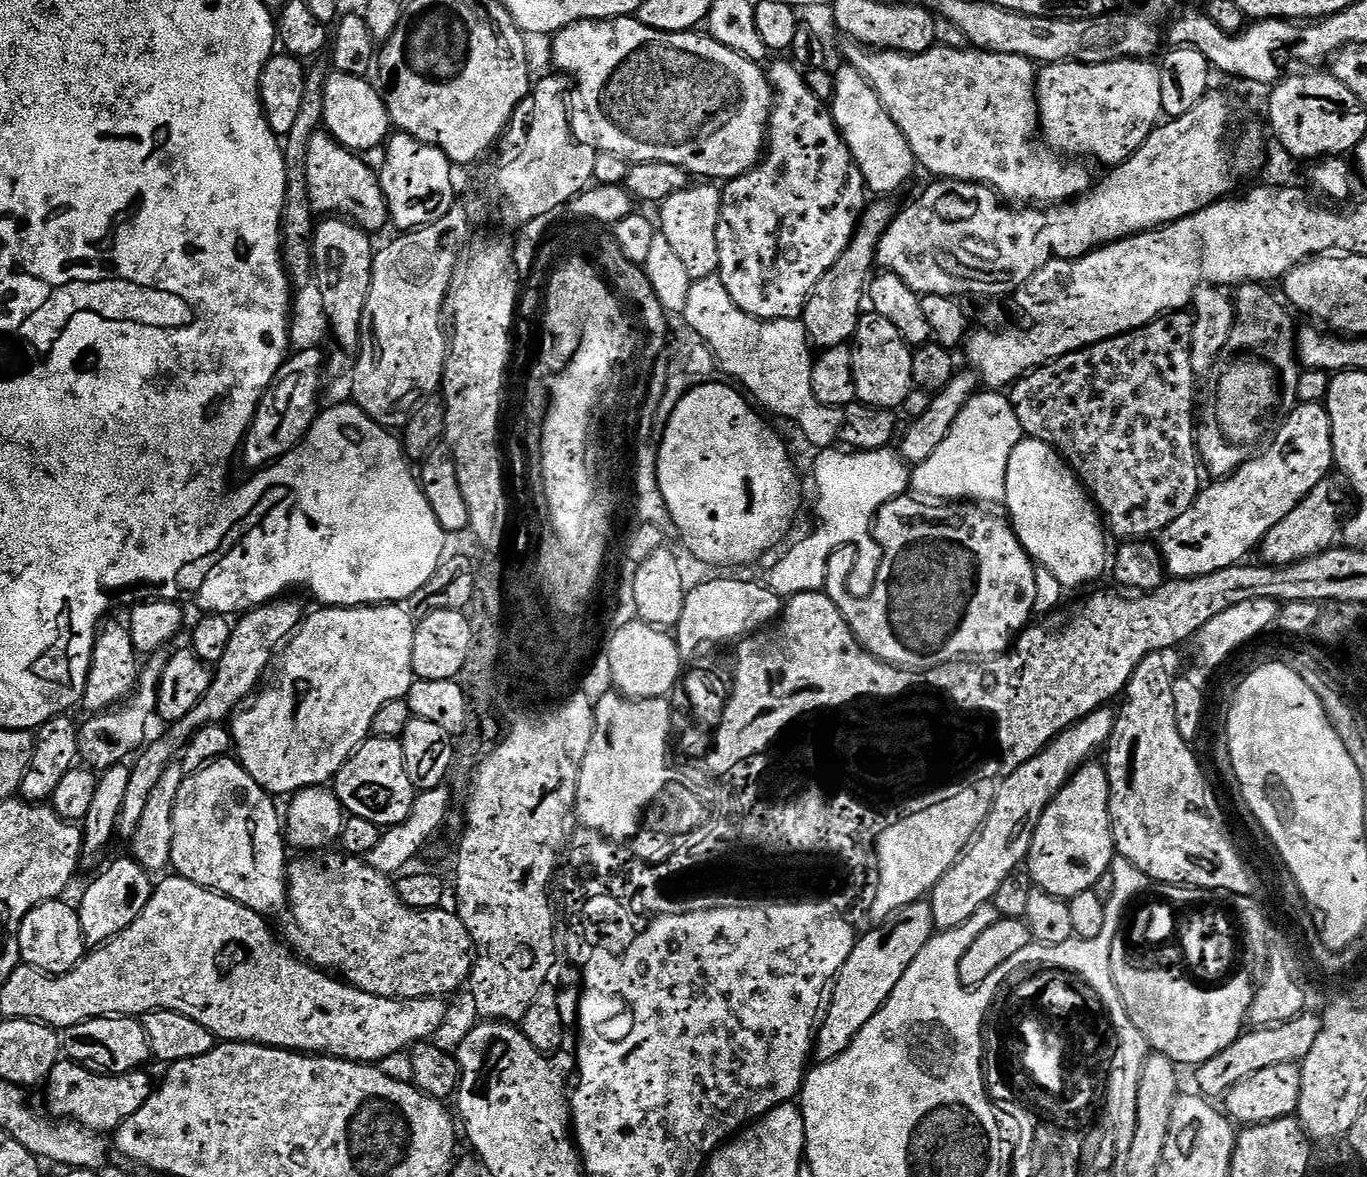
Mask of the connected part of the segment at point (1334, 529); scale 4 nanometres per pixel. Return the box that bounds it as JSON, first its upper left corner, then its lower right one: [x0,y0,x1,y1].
[1258,474,1349,568]

